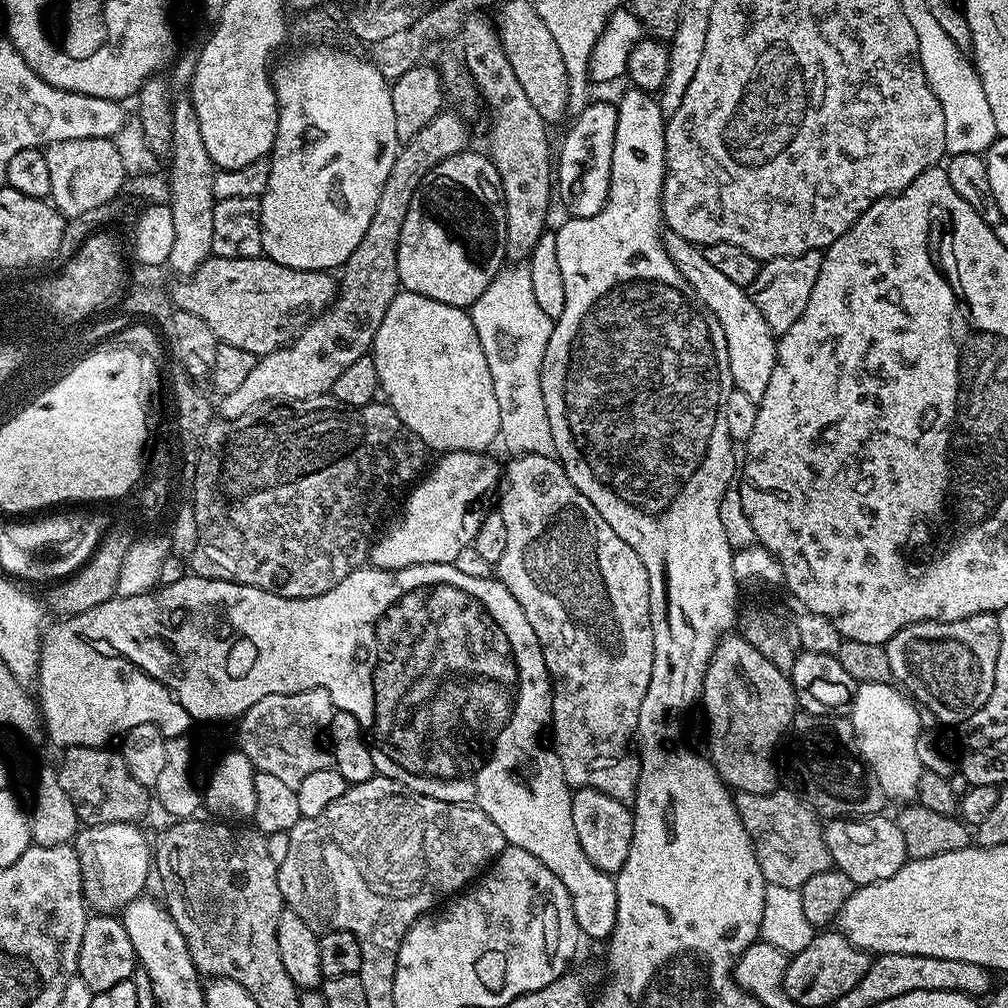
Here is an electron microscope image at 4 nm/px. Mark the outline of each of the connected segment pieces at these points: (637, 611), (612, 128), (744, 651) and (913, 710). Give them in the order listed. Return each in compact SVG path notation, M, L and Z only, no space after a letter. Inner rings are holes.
M516 454L511 457L508 469L502 472L502 483L498 488L498 511L502 514L502 522L506 522L506 550L502 554L498 565L498 579L501 584L514 594L514 602L522 606L522 614L534 626L534 634L538 634L538 642L542 646L542 654L546 662L548 676L552 679L552 718L550 721L551 743L558 762L562 766L562 774L569 789L593 788L602 794L610 794L610 798L625 802L635 801L636 787L640 781L640 757L637 749L632 749L632 735L640 728L640 711L642 710L642 698L646 698L646 690L650 686L650 670L654 666L654 634L652 633L652 615L650 614L650 578L646 574L646 566L642 566L642 558L614 530L610 530L606 518L598 514L598 510L570 482L566 470L560 461L551 455L530 456Z
M596 100L593 102L585 103L584 107L579 109L576 121L568 128L568 133L564 136L564 145L560 148L560 160L558 156L558 163L554 168L554 184L558 189L558 200L561 200L562 203L568 207L567 215L569 217L575 218L577 220L589 220L594 214L598 214L604 209L604 203L608 200L608 187L612 184L612 159L614 158L614 134L616 133L616 127L618 126L618 114L616 113L616 104L610 102L607 104L604 100Z
M728 634L717 644L708 662L702 688L706 720L716 720L716 728L720 728L720 732L728 732L728 720L732 712L736 712L740 744L748 744L748 752L744 752L744 748L736 748L736 752L715 752L710 759L716 772L729 789L737 793L765 795L776 790L772 784L772 772L778 764L768 764L768 744L772 744L772 740L780 740L776 732L780 732L780 728L788 728L784 720L794 720L797 715L798 693L792 687L791 679L778 670L770 658L762 658L762 654L758 654L758 650L754 650L743 636Z
M891 683L861 684L852 697L850 719L860 757L868 764L874 778L878 778L878 786L882 786L882 794L889 801L912 802L917 799L918 782L925 772L918 758L922 731L919 711L921 709Z

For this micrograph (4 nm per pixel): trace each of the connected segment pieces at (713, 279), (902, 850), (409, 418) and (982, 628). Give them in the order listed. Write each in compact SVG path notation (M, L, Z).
M692 246L687 250L688 257L679 261L680 270L690 282L696 299L701 300L716 315L722 326L728 351L727 375L732 376L737 389L744 391L751 400L759 401L776 365L777 337L774 335L774 329L760 311L760 305L755 299L745 289L730 282L726 274L721 274L714 266L710 266L699 247Z
M884 814L865 816L863 818L832 818L823 825L825 844L832 856L832 863L839 871L852 879L853 885L876 884L888 880L909 859L904 835L895 819L887 820Z
M401 290L396 293L394 302L390 302L382 326L378 326L370 355L376 363L383 399L429 449L484 452L492 443L497 443L500 434L498 398L494 398L494 382L490 366L486 366L486 354L478 342L472 317L465 309Z
M983 612L961 620L923 620L898 630L898 634L889 638L886 647L892 680L917 705L928 707L942 723L960 726L983 706L986 698L990 698L990 690L994 690L994 670L998 666L1000 649L998 615Z

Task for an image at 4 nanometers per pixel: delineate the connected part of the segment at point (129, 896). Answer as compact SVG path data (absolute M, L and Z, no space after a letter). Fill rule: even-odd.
M110 822L89 824L76 833L74 847L84 876L84 898L97 913L112 914L122 910L147 889L144 887L148 884L150 842L148 844L138 829L136 824Z

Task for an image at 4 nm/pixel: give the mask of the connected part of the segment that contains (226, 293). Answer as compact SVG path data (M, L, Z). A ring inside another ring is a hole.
M211 255L198 267L193 278L184 280L180 292L170 292L170 300L181 311L190 312L202 318L215 334L217 341L238 346L247 353L254 353L258 358L276 352L283 347L287 336L286 322L290 316L304 308L322 310L329 306L339 293L339 281L331 271L298 271L284 267L272 259L259 256L254 259L228 259Z

